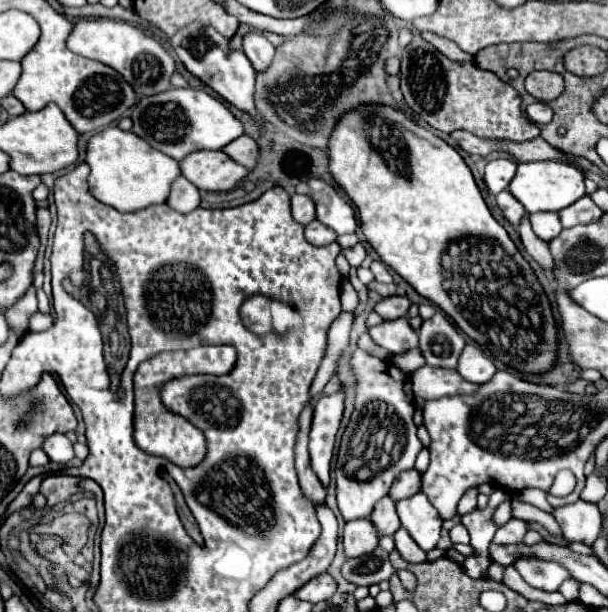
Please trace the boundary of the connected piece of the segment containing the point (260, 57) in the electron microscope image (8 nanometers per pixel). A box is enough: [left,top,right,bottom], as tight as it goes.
[242,32,274,70]

